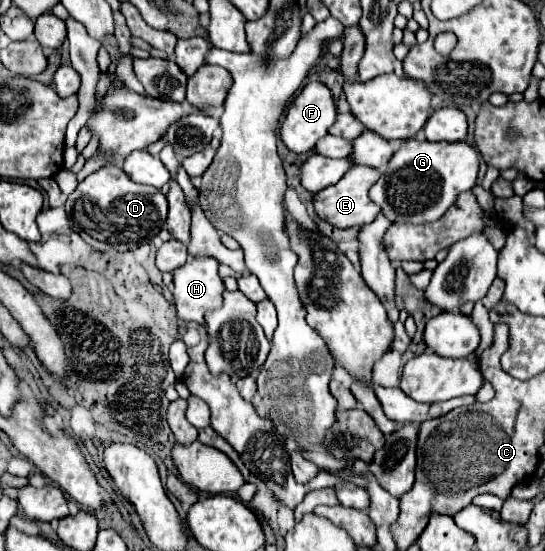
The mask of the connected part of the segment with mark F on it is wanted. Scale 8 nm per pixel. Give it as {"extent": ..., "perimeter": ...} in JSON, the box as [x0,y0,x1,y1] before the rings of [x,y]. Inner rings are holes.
{"extent":[279,82,335,154],"perimeter":[[[309,82],[307,86],[303,86],[303,90],[291,100],[287,114],[285,114],[285,122],[279,130],[281,140],[285,142],[285,146],[295,152],[295,154],[305,154],[311,152],[317,144],[317,140],[321,140],[323,136],[327,136],[329,128],[335,124],[335,102],[333,96],[329,92],[329,88],[321,82]]]}

